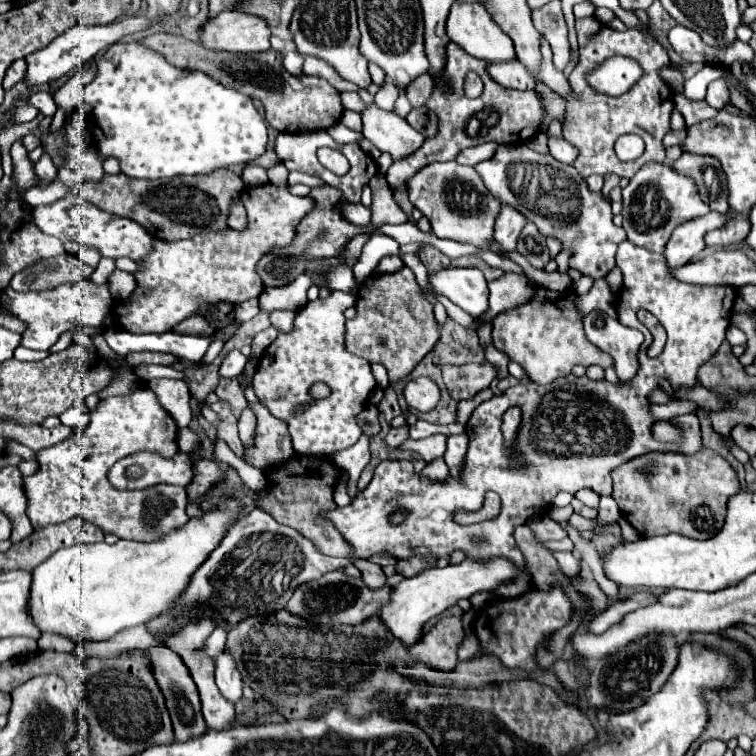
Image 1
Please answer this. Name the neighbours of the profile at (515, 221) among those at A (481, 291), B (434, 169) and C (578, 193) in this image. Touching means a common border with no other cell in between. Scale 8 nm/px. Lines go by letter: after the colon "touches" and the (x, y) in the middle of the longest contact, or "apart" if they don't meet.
A: apart
B: touches (494, 222)
C: touches (517, 210)

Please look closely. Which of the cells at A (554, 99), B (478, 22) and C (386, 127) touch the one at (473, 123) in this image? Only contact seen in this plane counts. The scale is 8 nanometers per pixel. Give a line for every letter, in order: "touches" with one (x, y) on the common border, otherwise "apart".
A: touches (542, 108)
B: touches (469, 53)
C: touches (412, 154)

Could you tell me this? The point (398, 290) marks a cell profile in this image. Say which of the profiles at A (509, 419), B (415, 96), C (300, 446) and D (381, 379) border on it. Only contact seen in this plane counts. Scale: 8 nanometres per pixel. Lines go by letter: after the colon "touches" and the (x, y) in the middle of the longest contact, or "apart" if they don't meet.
A: apart
B: apart
C: touches (349, 350)
D: touches (384, 367)

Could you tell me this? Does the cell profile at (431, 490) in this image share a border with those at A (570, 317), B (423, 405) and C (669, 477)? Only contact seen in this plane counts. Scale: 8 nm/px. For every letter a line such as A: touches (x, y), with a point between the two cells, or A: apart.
A: touches (547, 383)
B: apart
C: touches (648, 453)

